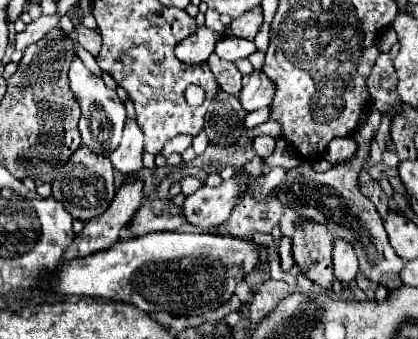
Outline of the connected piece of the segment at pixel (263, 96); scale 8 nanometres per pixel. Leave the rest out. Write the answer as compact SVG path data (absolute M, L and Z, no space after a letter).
M254 71L242 77L242 91L238 93L238 97L246 111L270 107L274 95L276 95L276 85L262 71Z

